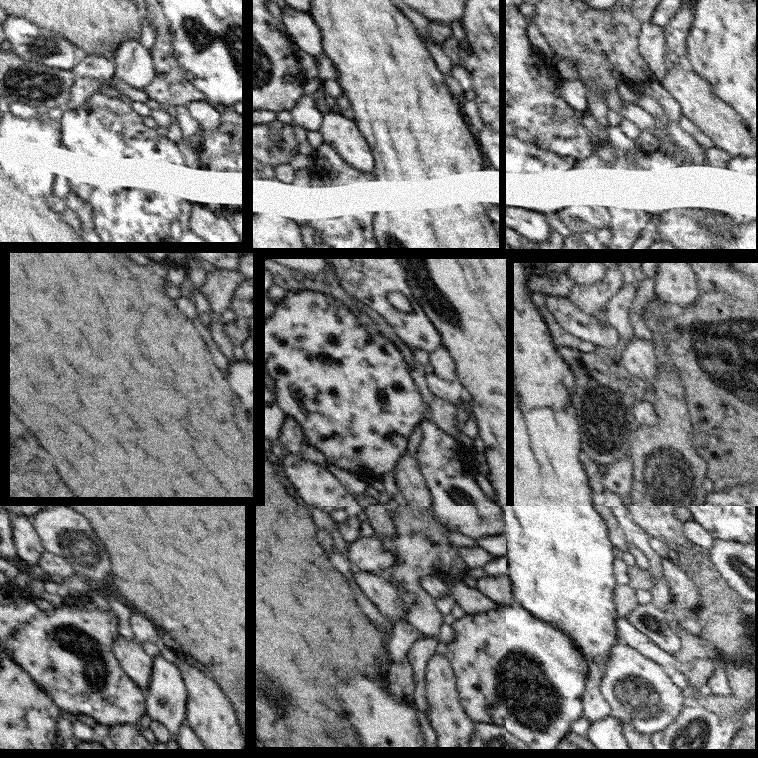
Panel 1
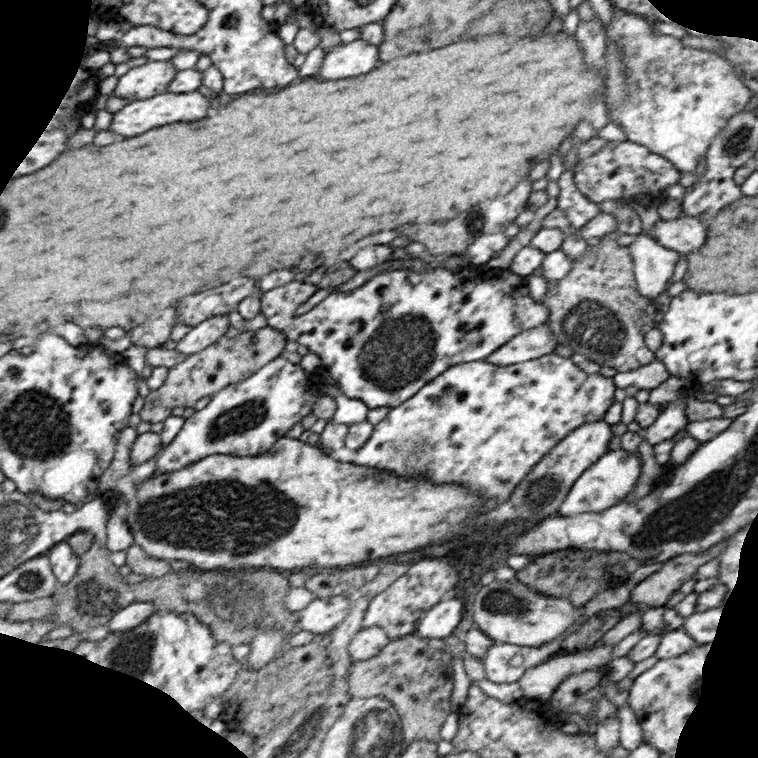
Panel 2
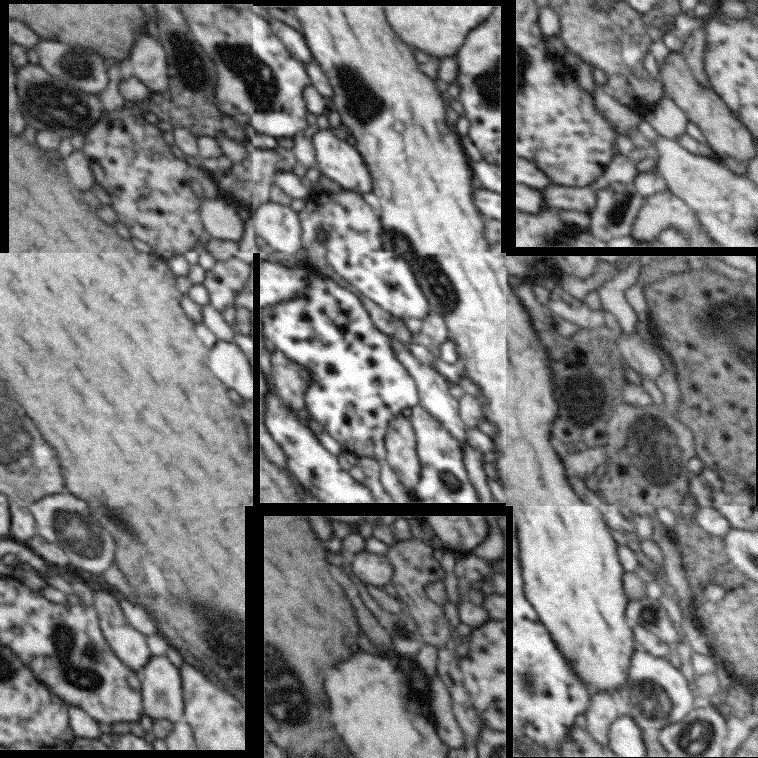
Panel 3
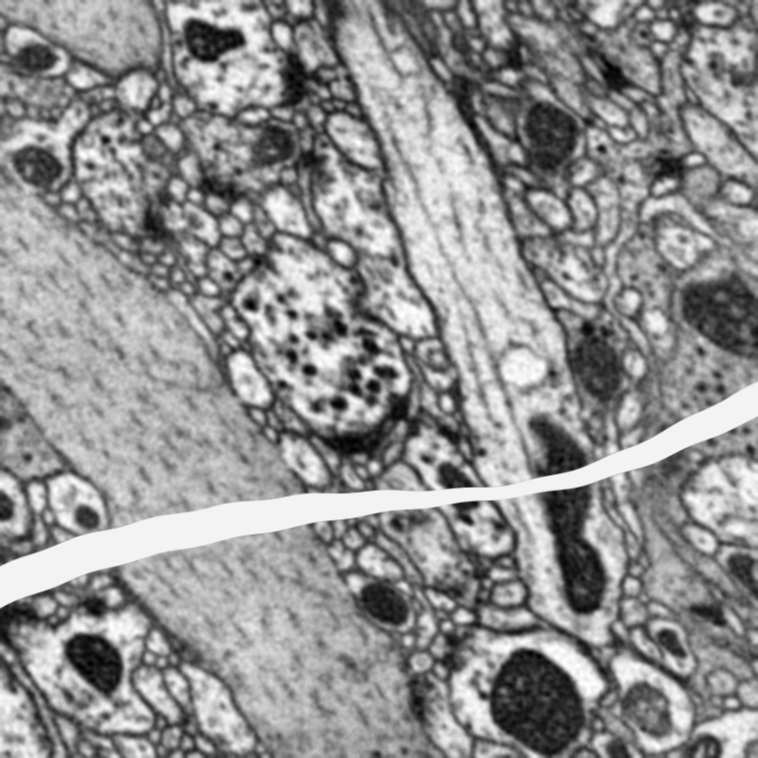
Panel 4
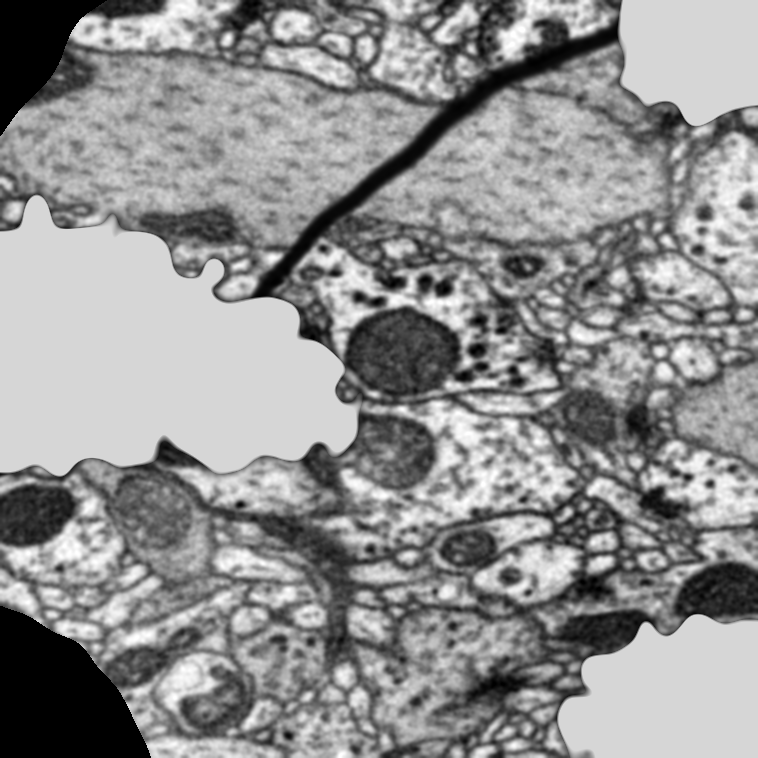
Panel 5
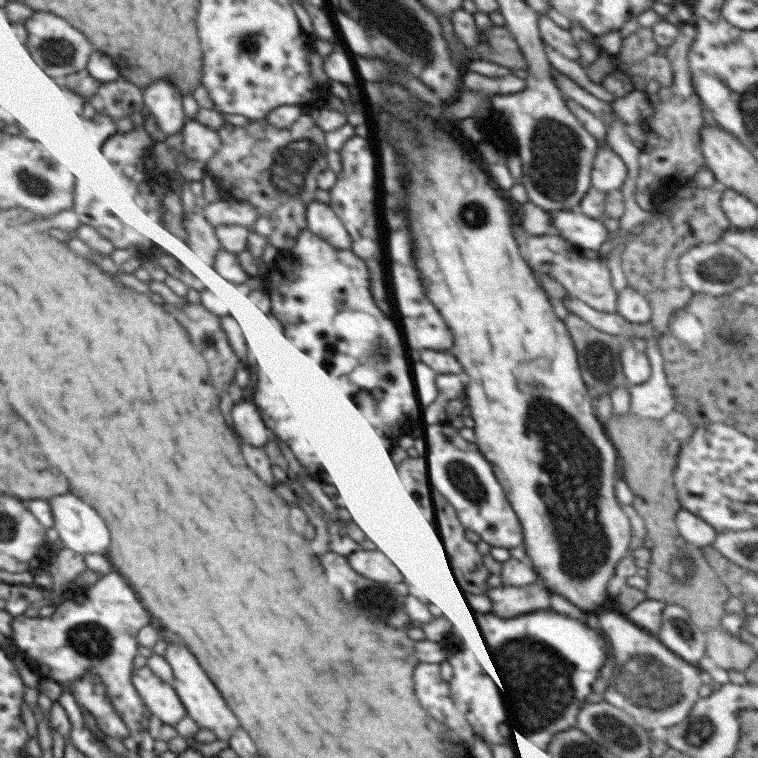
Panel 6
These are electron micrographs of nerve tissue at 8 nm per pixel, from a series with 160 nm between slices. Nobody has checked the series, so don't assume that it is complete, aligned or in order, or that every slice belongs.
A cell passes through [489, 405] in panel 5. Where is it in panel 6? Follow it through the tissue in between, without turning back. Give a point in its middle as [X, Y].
[323, 223]

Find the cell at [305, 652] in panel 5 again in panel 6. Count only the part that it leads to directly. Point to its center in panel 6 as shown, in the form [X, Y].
[649, 260]

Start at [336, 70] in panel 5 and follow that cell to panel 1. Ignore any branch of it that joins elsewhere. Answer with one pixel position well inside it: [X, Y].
[213, 718]

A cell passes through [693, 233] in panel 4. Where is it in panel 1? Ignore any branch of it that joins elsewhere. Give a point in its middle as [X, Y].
[676, 284]

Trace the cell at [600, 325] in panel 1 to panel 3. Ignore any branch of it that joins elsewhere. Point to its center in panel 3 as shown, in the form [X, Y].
[574, 310]

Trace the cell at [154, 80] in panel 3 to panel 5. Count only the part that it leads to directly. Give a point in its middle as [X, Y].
[694, 361]

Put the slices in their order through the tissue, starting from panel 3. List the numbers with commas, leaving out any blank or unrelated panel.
3, 1, 4, 6, 2, 5

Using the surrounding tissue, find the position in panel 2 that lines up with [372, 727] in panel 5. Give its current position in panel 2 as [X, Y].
[524, 700]

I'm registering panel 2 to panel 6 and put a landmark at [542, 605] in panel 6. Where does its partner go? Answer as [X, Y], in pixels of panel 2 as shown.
[107, 461]

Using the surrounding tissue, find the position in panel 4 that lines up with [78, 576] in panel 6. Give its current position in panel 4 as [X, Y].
[86, 587]

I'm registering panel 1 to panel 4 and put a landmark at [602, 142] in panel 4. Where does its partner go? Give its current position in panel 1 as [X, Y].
[605, 134]

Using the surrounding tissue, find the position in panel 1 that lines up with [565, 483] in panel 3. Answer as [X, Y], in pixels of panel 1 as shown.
[574, 504]

